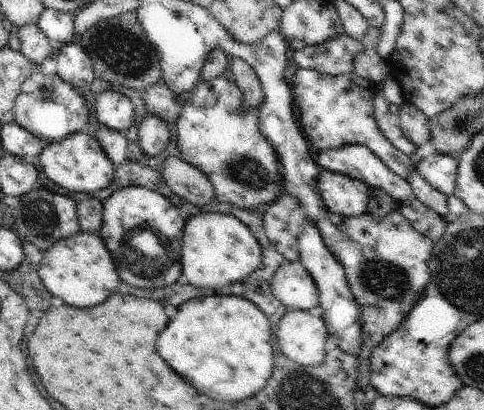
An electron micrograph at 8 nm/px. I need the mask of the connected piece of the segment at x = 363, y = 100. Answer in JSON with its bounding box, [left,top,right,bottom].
[292,68,416,180]

